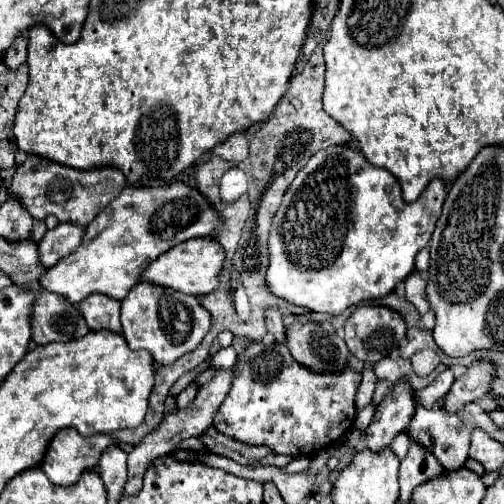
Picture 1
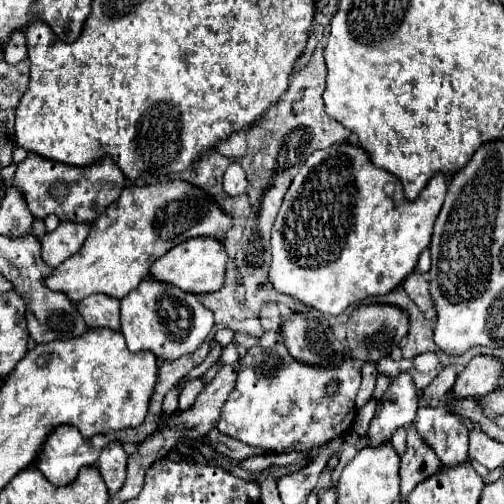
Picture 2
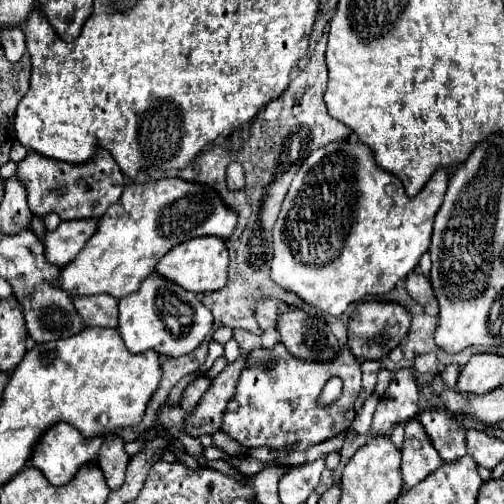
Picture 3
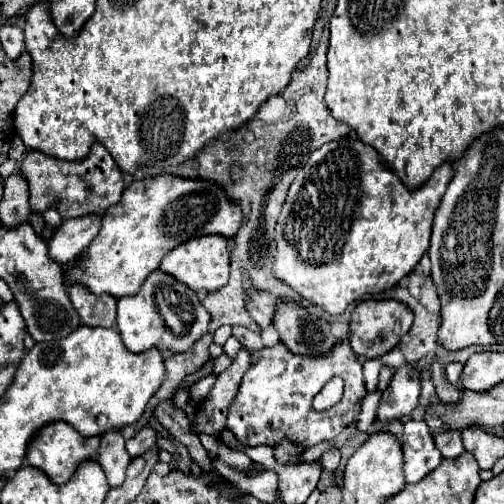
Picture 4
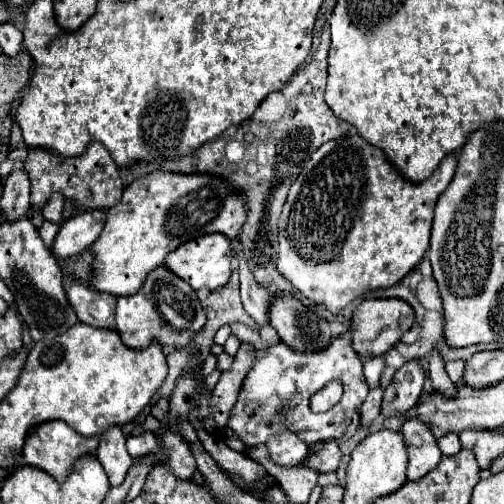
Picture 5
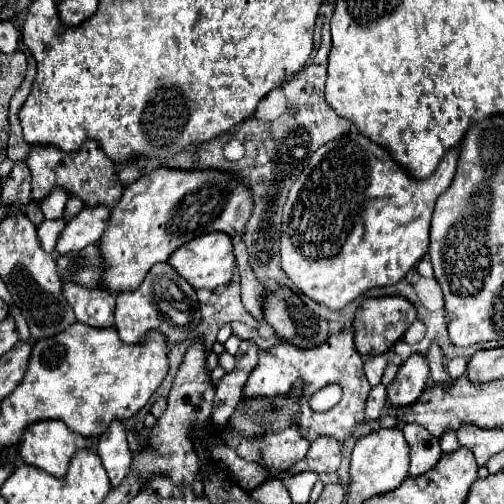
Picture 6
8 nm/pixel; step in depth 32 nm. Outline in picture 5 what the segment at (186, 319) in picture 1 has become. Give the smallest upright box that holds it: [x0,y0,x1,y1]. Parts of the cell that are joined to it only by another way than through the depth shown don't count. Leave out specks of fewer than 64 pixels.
[116,266,206,350]

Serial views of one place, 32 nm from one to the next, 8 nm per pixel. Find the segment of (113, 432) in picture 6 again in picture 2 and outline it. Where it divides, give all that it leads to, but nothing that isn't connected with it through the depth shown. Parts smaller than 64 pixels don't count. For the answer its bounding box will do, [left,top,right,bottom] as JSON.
[98,440,128,498]

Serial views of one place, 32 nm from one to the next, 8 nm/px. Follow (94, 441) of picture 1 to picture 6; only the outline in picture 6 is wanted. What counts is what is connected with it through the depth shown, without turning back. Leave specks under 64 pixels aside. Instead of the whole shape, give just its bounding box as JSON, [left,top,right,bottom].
[18,420,94,478]

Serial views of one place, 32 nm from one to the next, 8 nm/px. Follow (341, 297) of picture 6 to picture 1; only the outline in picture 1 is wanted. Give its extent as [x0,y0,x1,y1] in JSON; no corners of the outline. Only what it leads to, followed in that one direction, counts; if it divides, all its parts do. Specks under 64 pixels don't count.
[266,146,444,316]

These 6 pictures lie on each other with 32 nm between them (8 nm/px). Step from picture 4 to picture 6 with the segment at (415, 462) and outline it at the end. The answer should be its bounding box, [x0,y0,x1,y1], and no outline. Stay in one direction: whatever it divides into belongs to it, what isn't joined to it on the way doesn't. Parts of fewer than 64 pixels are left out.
[404,424,442,478]

